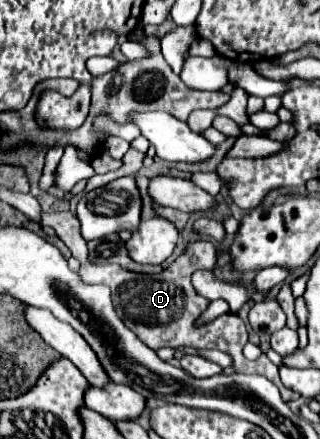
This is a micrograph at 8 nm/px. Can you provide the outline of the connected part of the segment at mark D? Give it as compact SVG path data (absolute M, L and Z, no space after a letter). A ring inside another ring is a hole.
M43 212L41 216L43 226L51 226L57 236L65 242L65 246L71 250L73 258L77 258L81 262L79 268L79 276L85 280L85 284L105 284L111 288L113 292L113 306L117 308L117 316L121 316L121 320L125 320L125 326L135 332L135 336L145 342L149 348L157 350L161 346L193 346L193 348L215 348L215 350L223 350L233 358L233 368L235 372L245 372L245 374L261 374L265 378L269 378L281 392L281 398L285 402L289 400L297 400L297 392L285 388L279 380L279 368L263 354L261 358L255 361L249 361L243 355L243 348L248 342L248 328L245 322L235 316L235 314L223 314L207 324L197 326L199 316L207 310L209 300L199 296L195 292L195 288L191 286L191 274L189 270L197 270L197 268L213 268L217 264L217 256L215 256L215 248L209 240L191 240L185 246L185 252L173 262L169 264L165 270L161 270L159 274L137 274L137 272L129 272L125 268L117 268L117 264L109 264L109 266L101 266L101 264L93 264L89 260L87 254L87 242L81 236L81 224L77 220L77 216L73 216L71 212Z

